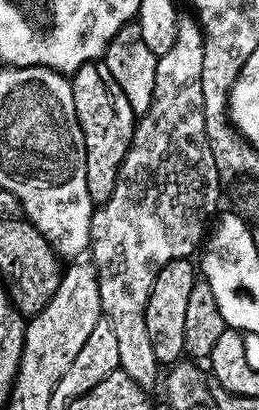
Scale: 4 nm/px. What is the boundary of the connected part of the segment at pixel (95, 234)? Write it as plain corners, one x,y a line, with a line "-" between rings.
179,16
178,30
176,31
176,43
172,43
170,48
162,57
158,58
156,63
156,87
152,95
152,103
146,113
137,118
134,126
134,138
128,147
128,151
122,160
122,166
116,179
116,187
107,201
101,202
95,208
90,224
90,248
89,252
94,253
92,264
98,270
98,286
100,287
100,303
105,320
109,321
112,331
116,334
116,343
120,350
120,363
118,368
123,369
127,375
132,378
140,388
147,391
153,390
154,384
160,381
160,366
156,359
156,354
152,351
152,343
148,340
148,323
146,322
146,304
152,295
152,283
156,275
169,261
181,261
191,256
190,252
194,248
197,250
203,244
204,238
208,233
208,224
206,220
210,216
213,218
219,212
218,209
218,181
220,174
216,167
216,159
210,150
208,135
206,134
206,124
204,123
204,87
202,86
202,76
204,75
204,35
202,26
198,24
193,16

